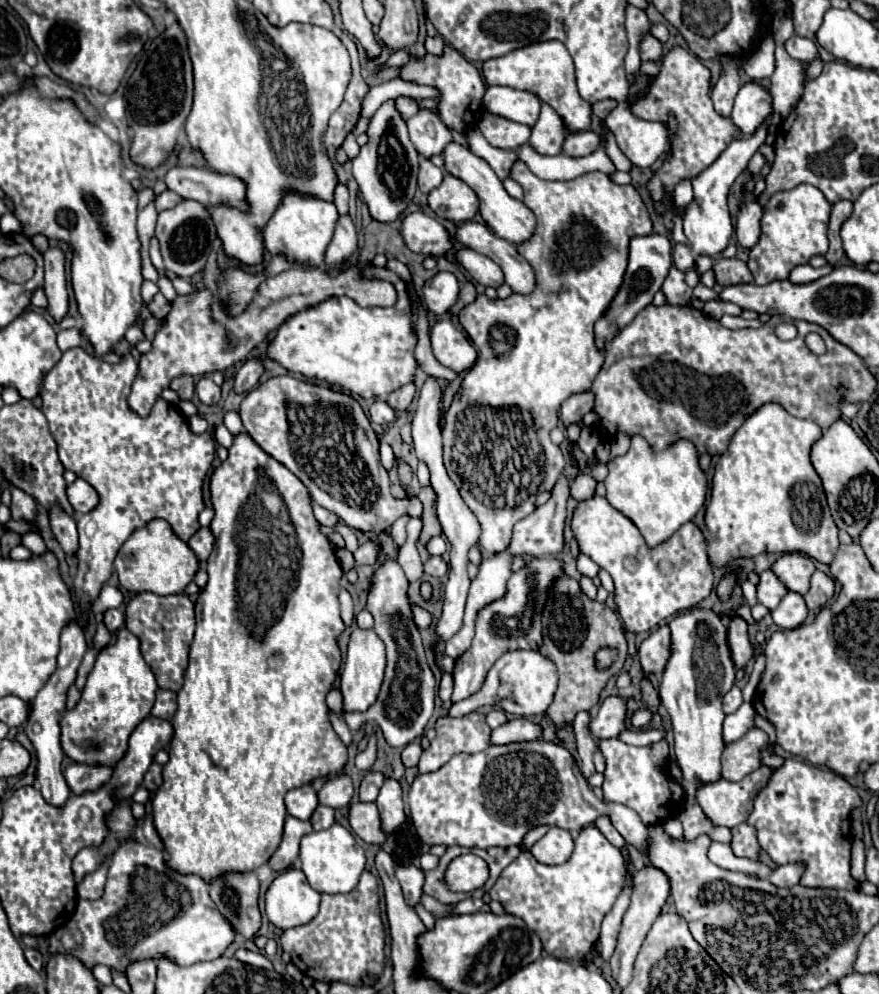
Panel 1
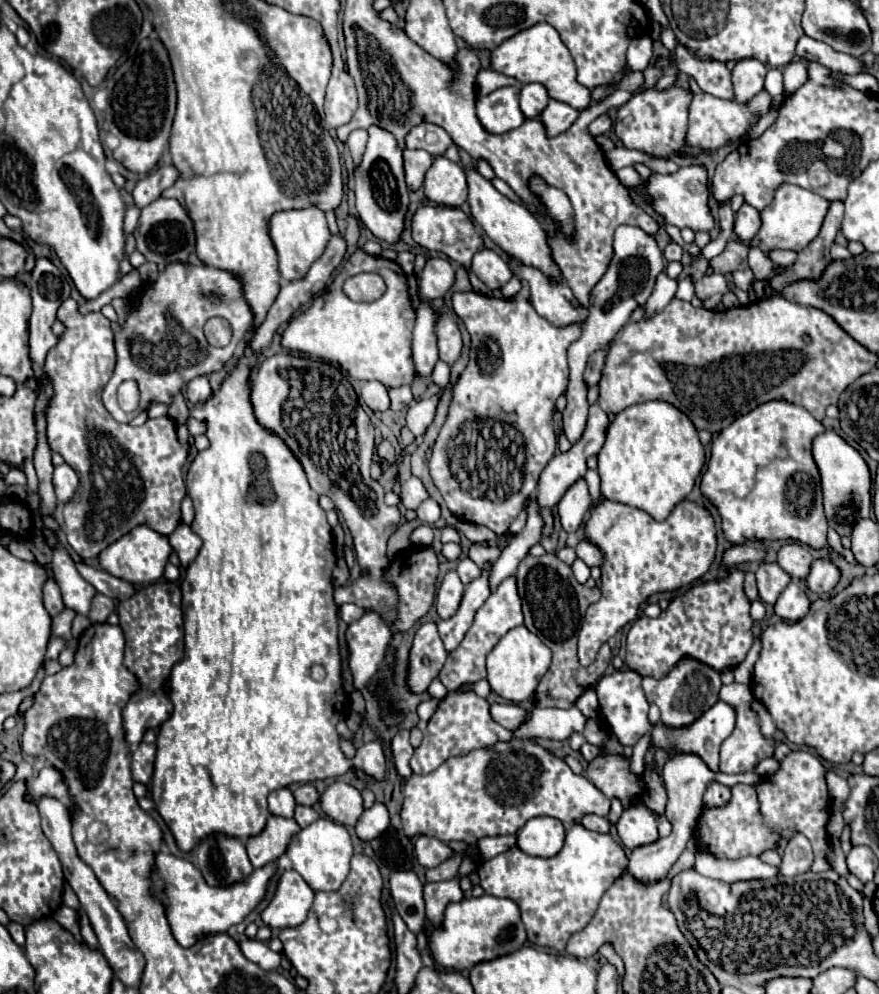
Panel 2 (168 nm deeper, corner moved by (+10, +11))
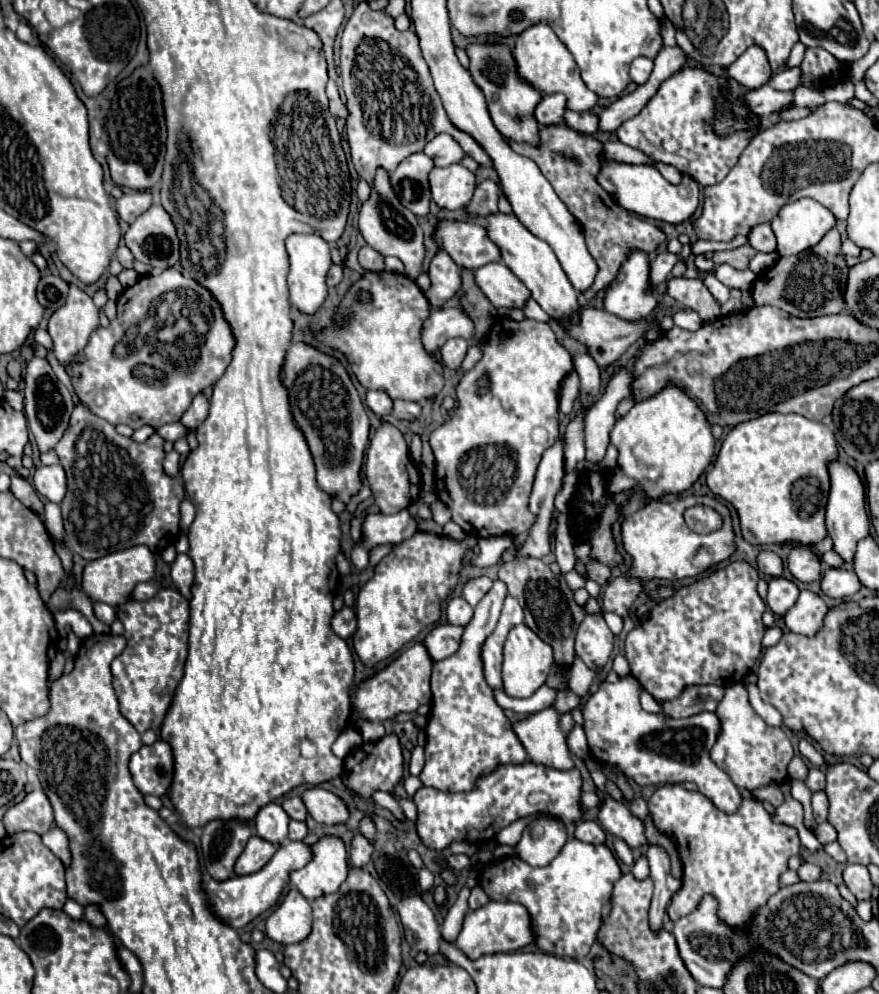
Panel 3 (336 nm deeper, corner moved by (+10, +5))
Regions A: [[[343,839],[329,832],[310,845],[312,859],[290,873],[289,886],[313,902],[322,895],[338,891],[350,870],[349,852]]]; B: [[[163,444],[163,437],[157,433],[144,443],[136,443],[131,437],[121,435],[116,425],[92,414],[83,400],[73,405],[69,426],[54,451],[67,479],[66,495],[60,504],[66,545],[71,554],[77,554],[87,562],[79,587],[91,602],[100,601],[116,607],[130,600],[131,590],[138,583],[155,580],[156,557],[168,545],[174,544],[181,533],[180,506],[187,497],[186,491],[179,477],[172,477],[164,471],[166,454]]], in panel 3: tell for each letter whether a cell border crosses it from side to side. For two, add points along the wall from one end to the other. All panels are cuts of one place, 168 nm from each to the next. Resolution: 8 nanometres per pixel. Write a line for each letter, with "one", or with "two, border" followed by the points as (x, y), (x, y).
A: one
B: two, border (156, 556), (144, 544), (135, 544), (109, 552), (87, 562)

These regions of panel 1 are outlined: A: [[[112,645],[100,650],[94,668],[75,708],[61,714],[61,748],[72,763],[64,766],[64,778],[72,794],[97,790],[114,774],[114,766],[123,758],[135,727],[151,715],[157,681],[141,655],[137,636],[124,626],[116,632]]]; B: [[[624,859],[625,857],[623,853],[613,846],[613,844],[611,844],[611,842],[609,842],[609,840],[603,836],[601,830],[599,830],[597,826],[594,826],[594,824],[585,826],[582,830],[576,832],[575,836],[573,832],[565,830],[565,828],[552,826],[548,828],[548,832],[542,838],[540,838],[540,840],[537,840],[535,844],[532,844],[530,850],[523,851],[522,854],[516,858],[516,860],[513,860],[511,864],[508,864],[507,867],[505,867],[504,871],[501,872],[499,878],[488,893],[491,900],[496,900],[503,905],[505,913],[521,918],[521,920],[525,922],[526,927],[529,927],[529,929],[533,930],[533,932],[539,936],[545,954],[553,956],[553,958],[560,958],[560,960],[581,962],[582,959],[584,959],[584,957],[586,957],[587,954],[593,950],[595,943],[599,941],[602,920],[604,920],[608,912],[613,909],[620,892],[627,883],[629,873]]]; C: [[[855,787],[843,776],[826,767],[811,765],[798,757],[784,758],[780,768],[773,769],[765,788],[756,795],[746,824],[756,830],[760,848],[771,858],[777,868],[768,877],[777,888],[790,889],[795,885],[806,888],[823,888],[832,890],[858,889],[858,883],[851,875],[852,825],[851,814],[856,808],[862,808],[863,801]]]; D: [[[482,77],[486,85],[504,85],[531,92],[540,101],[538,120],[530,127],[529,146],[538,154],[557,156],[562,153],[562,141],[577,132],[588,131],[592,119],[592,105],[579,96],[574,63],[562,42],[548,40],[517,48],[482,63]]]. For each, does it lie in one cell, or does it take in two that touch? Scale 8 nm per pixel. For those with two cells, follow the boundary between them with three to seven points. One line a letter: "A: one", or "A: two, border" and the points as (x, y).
A: two, border (72, 762), (102, 763), (113, 767)
B: two, border (574, 836), (572, 851), (562, 863), (543, 863), (530, 850)
C: two, border (778, 865), (797, 863), (801, 867), (798, 884)
D: two, border (541, 103), (546, 103), (560, 117), (561, 123), (570, 132)

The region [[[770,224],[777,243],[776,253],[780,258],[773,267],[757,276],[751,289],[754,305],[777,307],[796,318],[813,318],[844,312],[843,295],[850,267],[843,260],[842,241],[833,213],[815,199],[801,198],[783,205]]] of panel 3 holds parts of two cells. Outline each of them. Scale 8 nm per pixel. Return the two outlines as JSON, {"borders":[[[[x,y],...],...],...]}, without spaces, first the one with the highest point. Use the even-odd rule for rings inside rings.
{"borders":[[[[801,198],[783,205],[775,218],[771,219],[770,224],[777,243],[776,253],[780,257],[799,257],[806,249],[817,245],[822,237],[836,226],[836,219],[827,207],[823,207],[815,199]]],[[[836,226],[821,241],[796,256],[780,257],[773,267],[763,271],[751,289],[754,305],[768,305],[796,318],[813,318],[844,312],[843,295],[849,268],[843,260],[842,241]]]]}

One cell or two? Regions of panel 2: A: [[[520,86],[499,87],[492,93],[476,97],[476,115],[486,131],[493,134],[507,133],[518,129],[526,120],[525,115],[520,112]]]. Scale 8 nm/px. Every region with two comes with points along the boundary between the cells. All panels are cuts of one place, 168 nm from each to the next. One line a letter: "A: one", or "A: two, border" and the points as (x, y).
A: one

